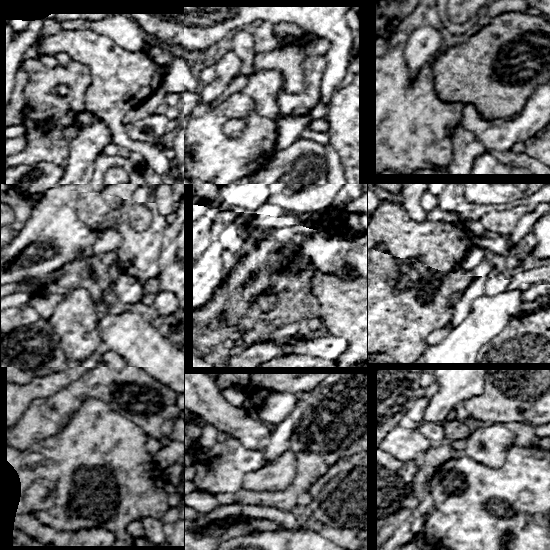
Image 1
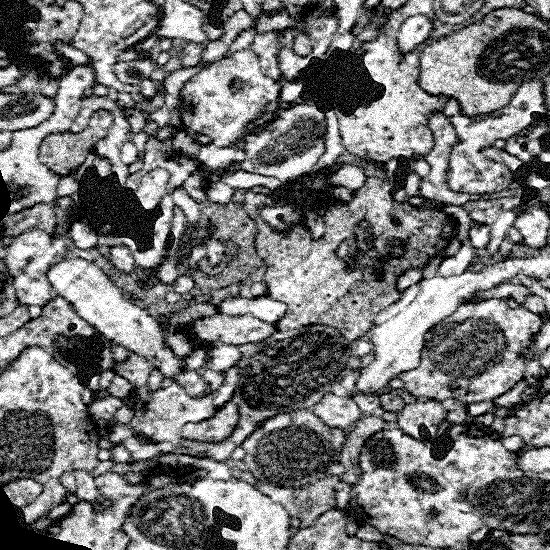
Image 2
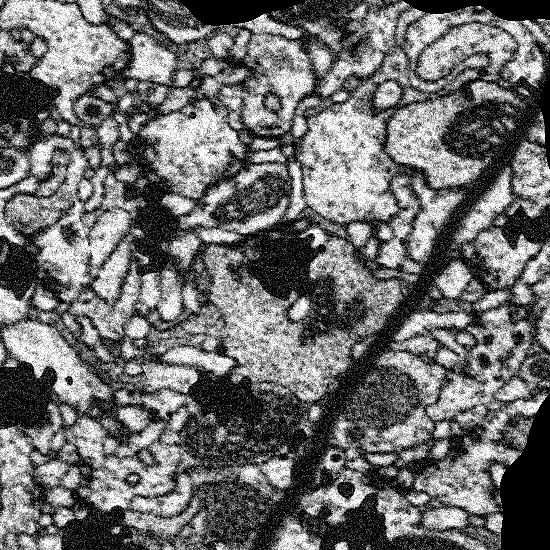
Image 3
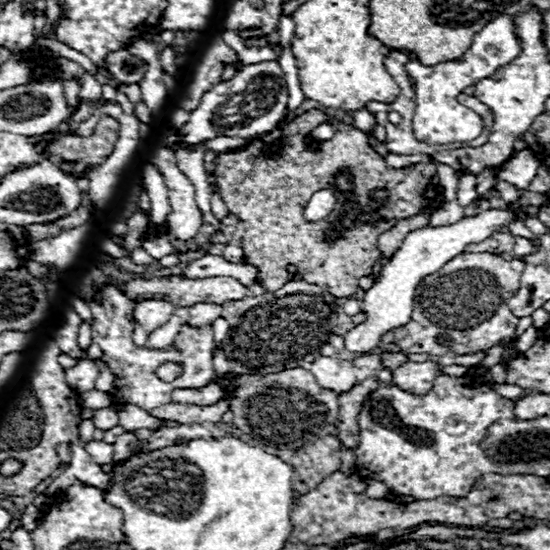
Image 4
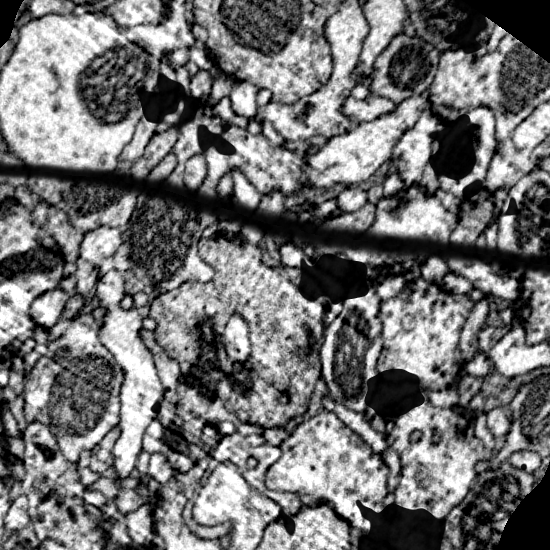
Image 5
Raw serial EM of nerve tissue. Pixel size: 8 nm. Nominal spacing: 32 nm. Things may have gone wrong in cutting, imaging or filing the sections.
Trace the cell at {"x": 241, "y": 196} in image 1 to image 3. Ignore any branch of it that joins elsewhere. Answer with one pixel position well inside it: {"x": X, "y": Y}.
{"x": 175, "y": 204}

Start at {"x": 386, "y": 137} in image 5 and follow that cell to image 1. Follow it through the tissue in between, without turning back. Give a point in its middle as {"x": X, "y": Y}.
{"x": 148, "y": 352}

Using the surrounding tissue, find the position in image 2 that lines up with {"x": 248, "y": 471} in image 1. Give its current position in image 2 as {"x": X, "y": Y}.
{"x": 188, "y": 421}

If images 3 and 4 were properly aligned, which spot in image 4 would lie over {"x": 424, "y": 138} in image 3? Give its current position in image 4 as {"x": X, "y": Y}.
{"x": 413, "y": 14}

